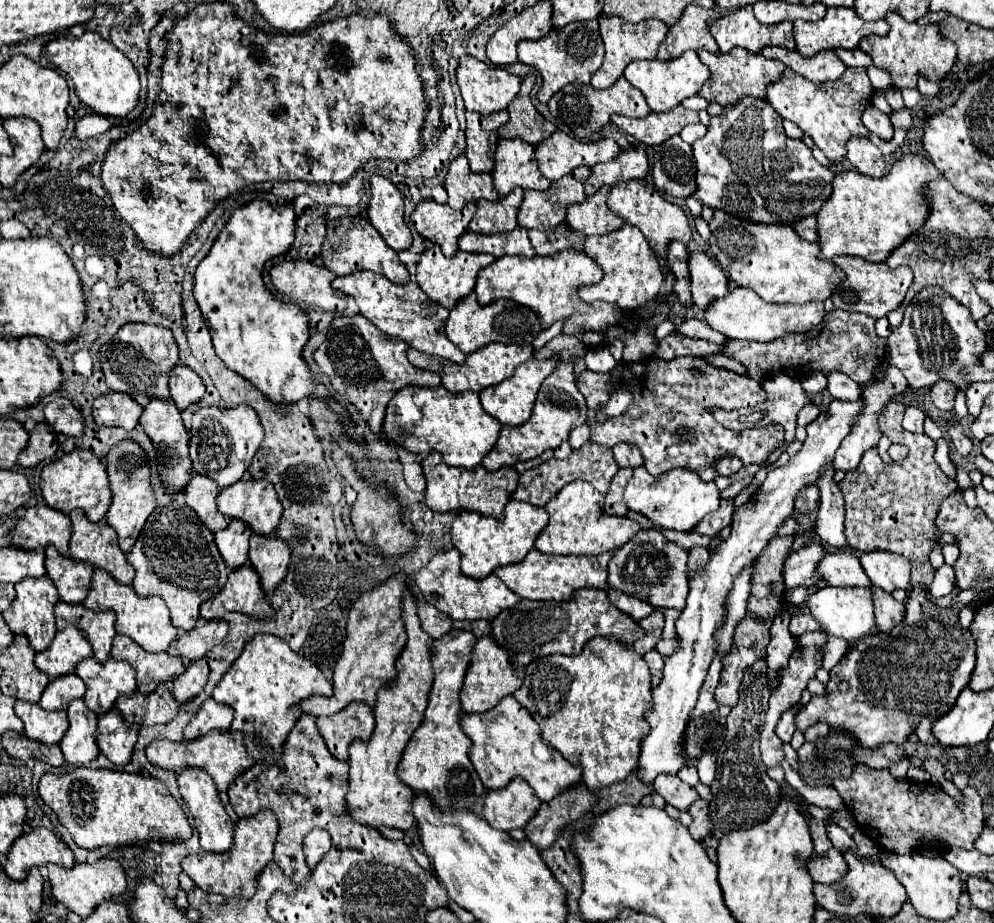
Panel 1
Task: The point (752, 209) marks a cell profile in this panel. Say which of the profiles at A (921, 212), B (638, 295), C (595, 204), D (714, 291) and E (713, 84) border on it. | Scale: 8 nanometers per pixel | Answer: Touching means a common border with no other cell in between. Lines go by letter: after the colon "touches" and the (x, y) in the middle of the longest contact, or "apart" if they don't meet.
A: touches (828, 197)
B: apart
C: apart
D: apart
E: touches (742, 97)

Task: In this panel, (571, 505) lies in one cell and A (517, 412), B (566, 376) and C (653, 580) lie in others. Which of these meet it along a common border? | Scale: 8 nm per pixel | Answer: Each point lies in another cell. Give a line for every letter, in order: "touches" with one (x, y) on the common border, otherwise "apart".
A: apart
B: apart
C: touches (627, 542)

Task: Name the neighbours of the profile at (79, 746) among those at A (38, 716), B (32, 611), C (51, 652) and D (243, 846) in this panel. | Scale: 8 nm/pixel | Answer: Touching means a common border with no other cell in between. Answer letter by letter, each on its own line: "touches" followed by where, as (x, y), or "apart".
A: touches (67, 728)
B: apart
C: apart
D: apart

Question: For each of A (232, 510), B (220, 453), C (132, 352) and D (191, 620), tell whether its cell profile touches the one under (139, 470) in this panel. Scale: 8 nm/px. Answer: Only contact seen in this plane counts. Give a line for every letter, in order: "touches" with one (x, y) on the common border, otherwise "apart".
A: apart
B: apart
C: apart
D: touches (141, 530)

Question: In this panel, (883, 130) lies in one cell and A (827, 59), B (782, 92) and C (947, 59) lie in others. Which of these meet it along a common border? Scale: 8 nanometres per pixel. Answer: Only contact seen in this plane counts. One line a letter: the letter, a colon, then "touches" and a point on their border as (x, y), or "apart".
A: apart
B: touches (862, 121)
C: apart

